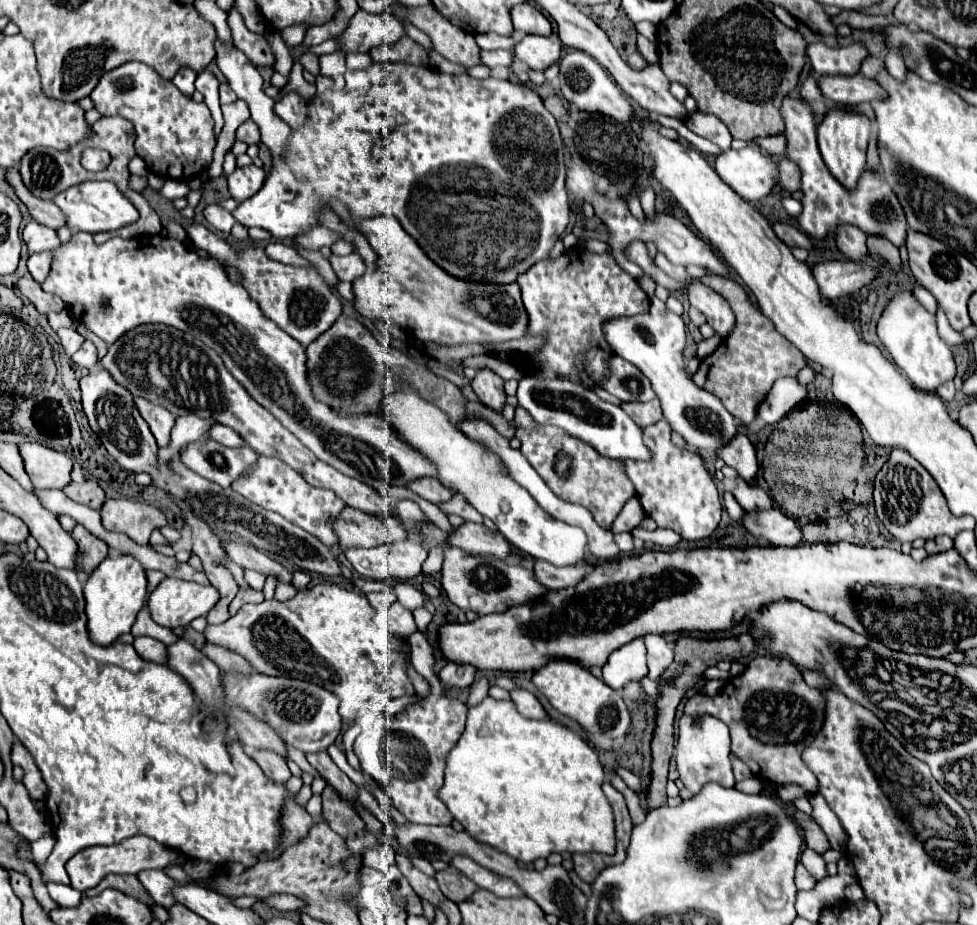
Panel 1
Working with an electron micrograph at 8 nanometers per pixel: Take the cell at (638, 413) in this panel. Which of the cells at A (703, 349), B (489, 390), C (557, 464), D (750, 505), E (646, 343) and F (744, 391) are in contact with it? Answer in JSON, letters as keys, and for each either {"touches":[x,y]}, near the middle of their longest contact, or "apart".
{"A":"apart","B":"apart","C":"apart","D":"apart","E":{"touches":[661,405]},"F":"apart"}

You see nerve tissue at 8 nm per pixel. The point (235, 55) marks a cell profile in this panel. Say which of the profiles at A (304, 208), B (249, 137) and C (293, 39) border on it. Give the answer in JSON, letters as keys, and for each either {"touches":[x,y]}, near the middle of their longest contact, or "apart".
{"A":{"touches":[285,147]},"B":{"touches":[257,127]},"C":"apart"}

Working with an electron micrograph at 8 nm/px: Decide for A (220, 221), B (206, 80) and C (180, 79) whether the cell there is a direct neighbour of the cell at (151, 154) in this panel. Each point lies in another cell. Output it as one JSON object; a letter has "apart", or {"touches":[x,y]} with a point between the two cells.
{"A":"apart","B":{"touches":[211,116]},"C":{"touches":[179,90]}}

